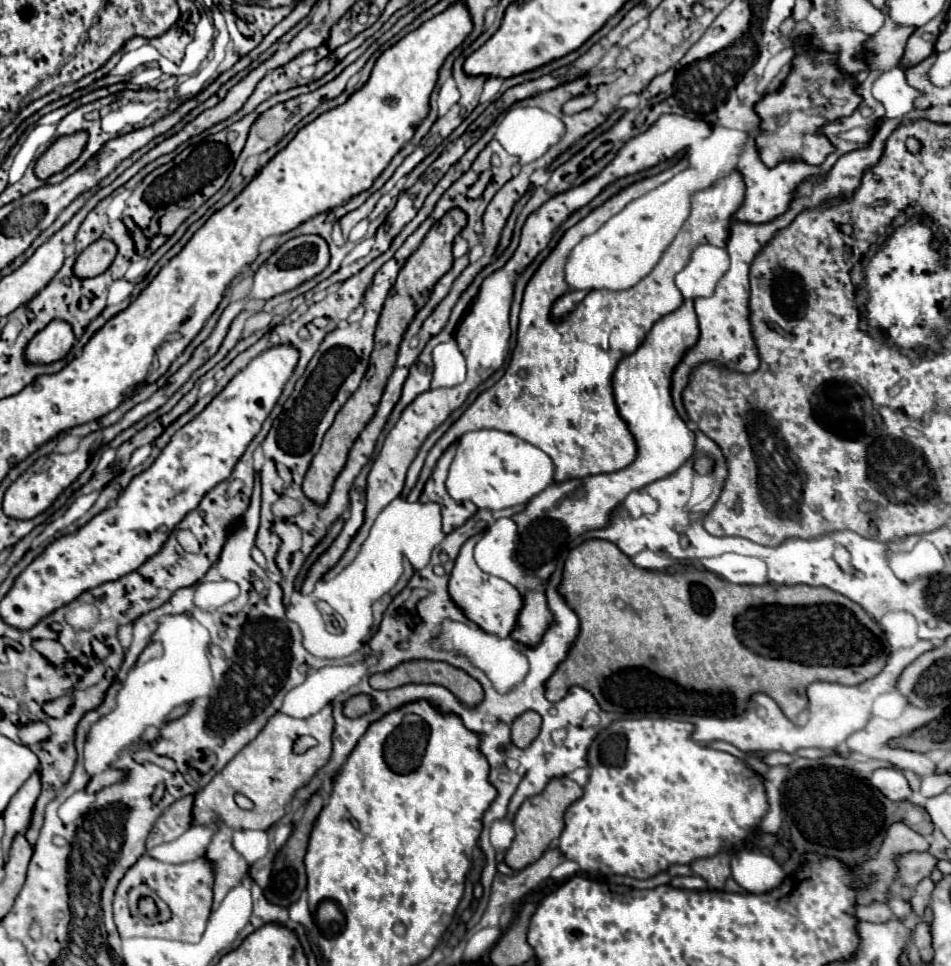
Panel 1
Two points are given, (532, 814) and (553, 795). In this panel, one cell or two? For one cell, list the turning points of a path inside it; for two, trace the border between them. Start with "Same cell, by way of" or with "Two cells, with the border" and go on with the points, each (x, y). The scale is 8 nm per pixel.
Same cell, by way of (549, 810)

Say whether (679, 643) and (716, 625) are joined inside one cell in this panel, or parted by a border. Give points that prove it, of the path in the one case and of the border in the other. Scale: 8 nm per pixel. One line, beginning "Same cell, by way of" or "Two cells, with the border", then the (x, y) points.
Same cell, by way of (694, 630)

